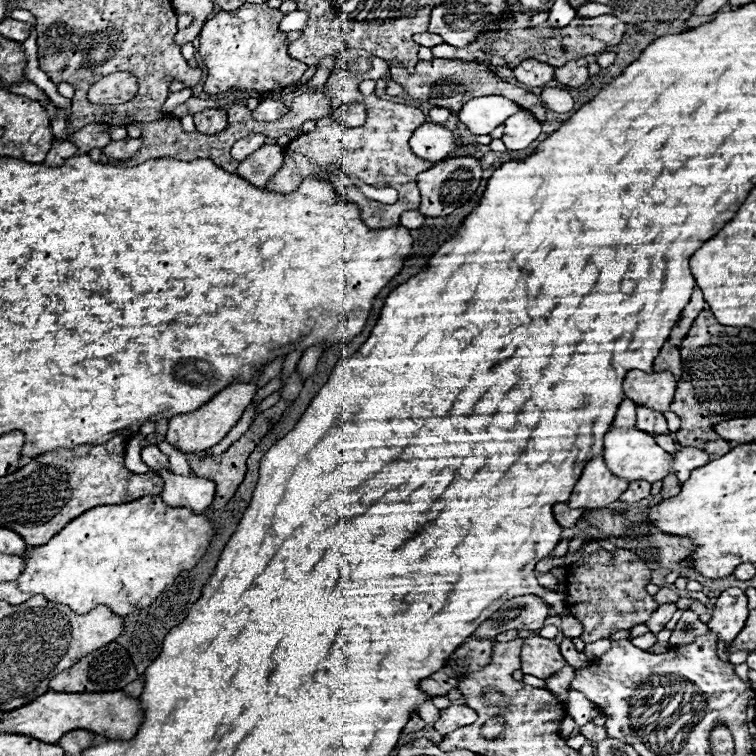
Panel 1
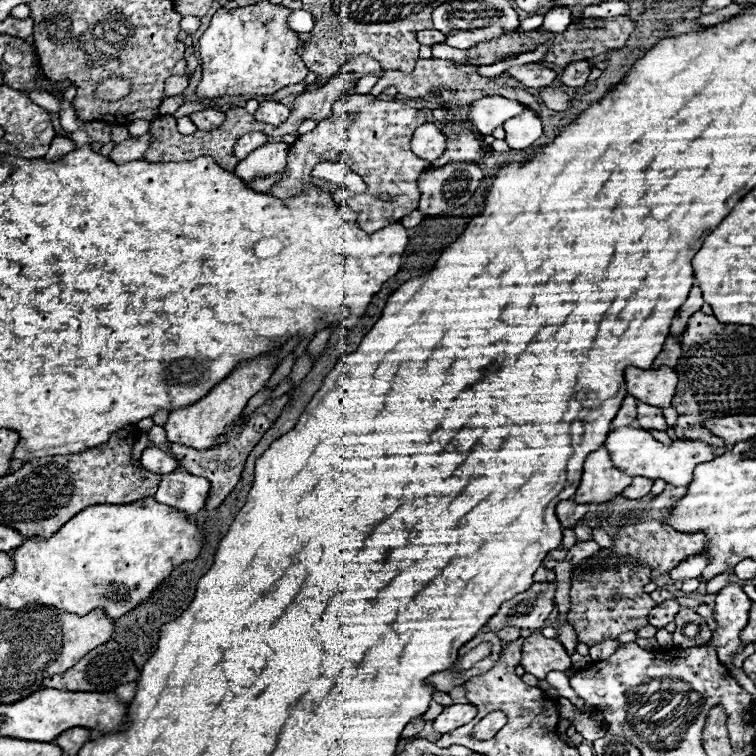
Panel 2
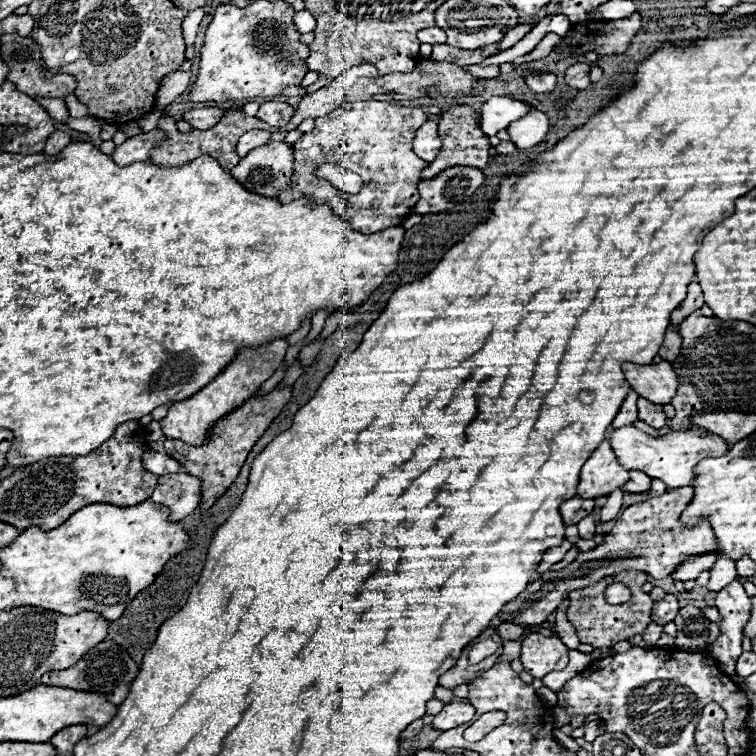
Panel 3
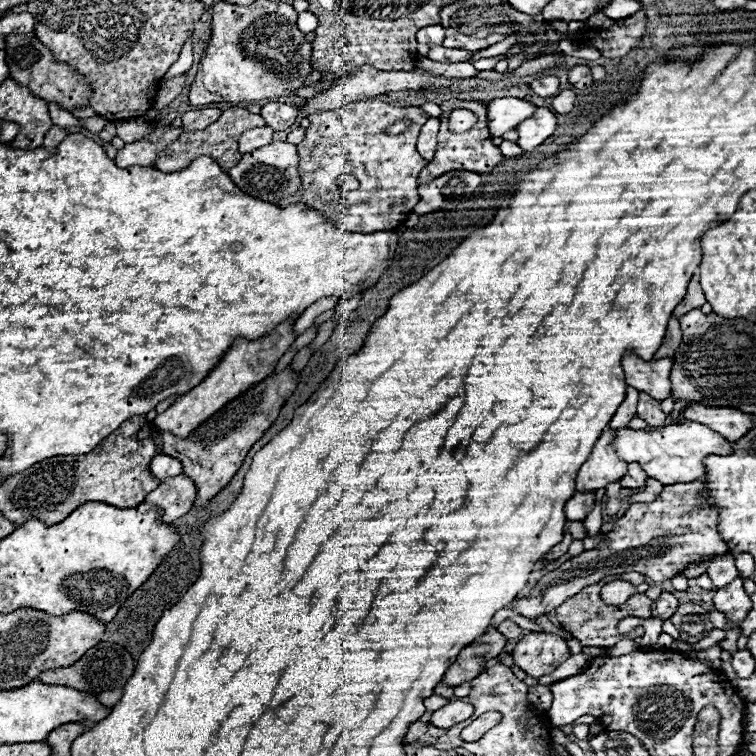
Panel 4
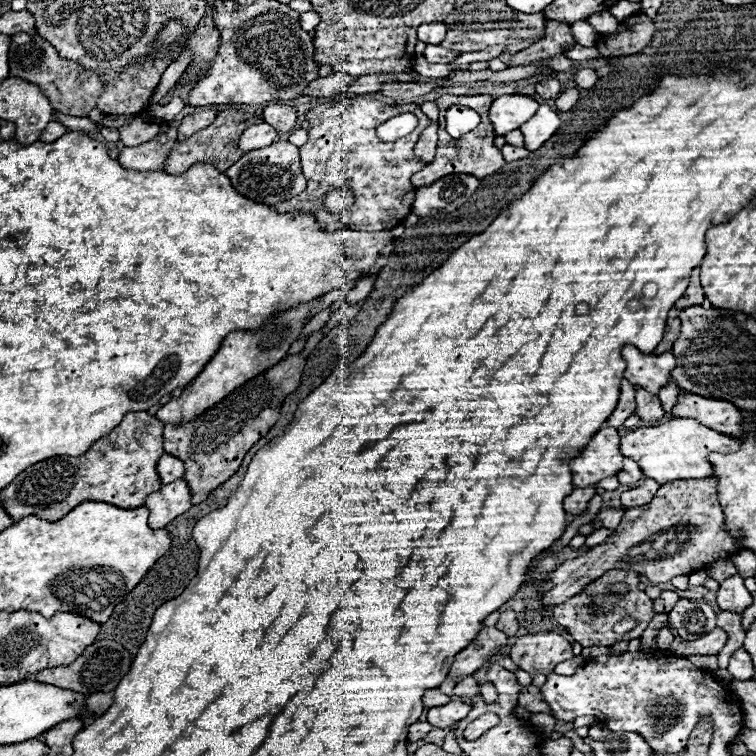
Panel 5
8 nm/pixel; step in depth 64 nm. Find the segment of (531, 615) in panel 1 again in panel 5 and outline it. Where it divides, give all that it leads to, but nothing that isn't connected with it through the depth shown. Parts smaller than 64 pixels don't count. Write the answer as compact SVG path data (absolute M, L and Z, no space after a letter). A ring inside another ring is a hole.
M714 478L668 482L668 484L660 486L658 494L654 496L654 500L650 504L624 510L622 522L618 524L614 534L608 536L608 540L604 544L598 544L598 546L590 548L588 552L584 552L582 556L560 564L550 574L550 578L542 584L542 602L548 608L558 606L558 604L566 602L568 598L580 594L588 584L592 584L594 580L604 576L608 570L634 570L638 574L644 574L652 584L662 584L680 574L692 574L696 570L706 570L712 562L716 562L720 558L730 558L738 550L740 550L738 542L724 530L724 514L718 504Z

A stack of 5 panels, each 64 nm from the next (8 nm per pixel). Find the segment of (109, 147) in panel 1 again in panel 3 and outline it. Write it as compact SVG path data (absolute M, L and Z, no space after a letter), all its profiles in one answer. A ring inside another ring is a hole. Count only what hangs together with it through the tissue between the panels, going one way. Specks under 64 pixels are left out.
M160 130L144 132L140 136L128 138L124 144L116 146L116 150L112 154L112 160L118 166L128 166L132 162L148 162L152 148L156 148L160 142L162 142Z

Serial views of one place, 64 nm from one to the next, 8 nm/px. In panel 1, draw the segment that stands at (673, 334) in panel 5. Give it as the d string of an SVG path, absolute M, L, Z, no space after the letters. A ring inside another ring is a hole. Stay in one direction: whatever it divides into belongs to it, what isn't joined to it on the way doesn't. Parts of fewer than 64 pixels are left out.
M666 344L666 346L660 350L658 358L654 360L654 370L656 370L656 372L672 372L672 374L676 376L676 380L680 380L680 376L682 376L680 350L674 348L674 346L670 346L670 344Z

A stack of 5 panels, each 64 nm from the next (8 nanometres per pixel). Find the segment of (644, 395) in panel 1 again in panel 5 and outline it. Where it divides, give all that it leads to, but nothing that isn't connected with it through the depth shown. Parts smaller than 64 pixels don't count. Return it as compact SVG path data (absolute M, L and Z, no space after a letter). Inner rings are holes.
M624 346L622 358L626 360L626 372L624 378L648 390L650 394L658 394L670 380L670 372L676 366L676 358L672 352L664 352L660 356L644 356L636 346Z

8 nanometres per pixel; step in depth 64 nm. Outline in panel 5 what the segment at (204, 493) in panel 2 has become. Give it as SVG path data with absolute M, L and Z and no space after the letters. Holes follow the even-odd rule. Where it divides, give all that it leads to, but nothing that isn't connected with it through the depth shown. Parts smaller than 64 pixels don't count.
M182 478L164 484L158 492L146 498L146 506L150 508L150 526L164 528L168 522L178 518L192 506L190 500L192 492Z

